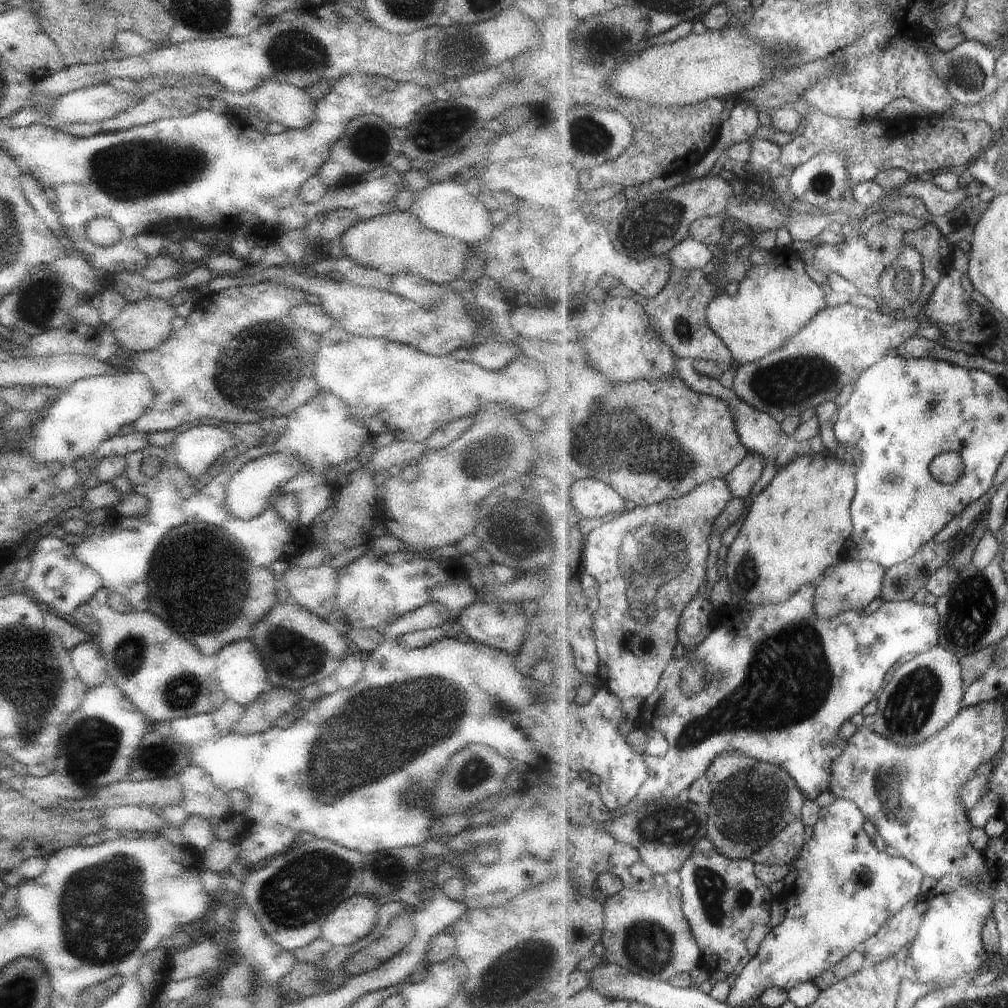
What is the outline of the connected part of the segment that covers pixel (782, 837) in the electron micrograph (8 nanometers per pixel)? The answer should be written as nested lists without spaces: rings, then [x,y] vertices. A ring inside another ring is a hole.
[[[795,819],[773,840],[753,853],[749,861],[766,865],[791,865],[804,848],[805,824]]]

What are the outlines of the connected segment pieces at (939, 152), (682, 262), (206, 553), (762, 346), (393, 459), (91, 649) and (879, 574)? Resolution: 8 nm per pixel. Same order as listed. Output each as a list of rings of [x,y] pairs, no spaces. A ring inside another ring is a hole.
[[[813,105],[806,106],[803,120],[806,125],[802,134],[782,145],[780,164],[796,168],[820,152],[837,151],[848,155],[848,178],[851,179],[853,188],[859,186],[859,183],[873,180],[880,172],[889,169],[907,170],[913,179],[928,177],[933,170],[936,173],[946,169],[960,171],[967,164],[976,161],[998,137],[989,123],[976,118],[941,120],[941,124],[937,126],[935,120],[931,124],[931,116],[925,116],[925,120],[915,128],[899,128],[899,136],[897,128],[887,128],[889,134],[875,136],[875,128],[868,129],[870,121],[834,117]]]
[[[687,237],[671,252],[668,252],[668,257],[673,265],[677,268],[687,270],[705,270],[711,264],[715,255],[716,250],[691,237]]]
[[[191,522],[173,528],[161,540],[161,546],[153,553],[153,576],[147,576],[149,584],[149,612],[153,612],[177,634],[192,642],[207,661],[225,645],[239,639],[249,639],[252,626],[260,621],[277,604],[274,578],[277,568],[257,566],[246,554],[241,543],[222,528]]]
[[[775,248],[770,251],[772,262],[753,265],[745,278],[732,291],[715,295],[710,300],[706,317],[717,336],[725,342],[732,351],[733,363],[740,366],[745,363],[759,361],[760,358],[781,348],[793,335],[796,335],[805,325],[813,320],[822,310],[825,310],[825,294],[827,289],[815,282],[806,270],[807,265],[799,254],[790,248]]]
[[[395,439],[386,446],[376,448],[376,451],[371,455],[370,461],[379,476],[393,465],[401,464],[405,460],[417,460],[425,451],[427,451],[425,443]]]
[[[95,640],[78,644],[68,653],[77,676],[88,689],[109,682],[102,652]]]
[[[842,558],[837,564],[830,566],[825,571],[825,576],[817,582],[815,596],[817,614],[822,619],[830,619],[849,609],[863,611],[875,598],[880,598],[885,575],[886,568],[881,563],[869,559]]]

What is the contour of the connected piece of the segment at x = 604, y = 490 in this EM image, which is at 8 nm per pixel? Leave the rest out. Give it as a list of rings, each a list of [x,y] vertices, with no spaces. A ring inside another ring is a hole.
[[[597,478],[577,479],[569,484],[567,490],[574,509],[588,523],[599,521],[609,512],[623,512],[630,503],[626,501],[609,483]]]

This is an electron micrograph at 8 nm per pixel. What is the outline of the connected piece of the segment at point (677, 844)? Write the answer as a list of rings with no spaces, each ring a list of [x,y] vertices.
[[[683,793],[677,798],[645,803],[638,811],[605,823],[604,829],[621,843],[631,844],[639,850],[653,872],[665,875],[671,870],[678,871],[693,854],[697,843],[708,835],[708,813]]]

